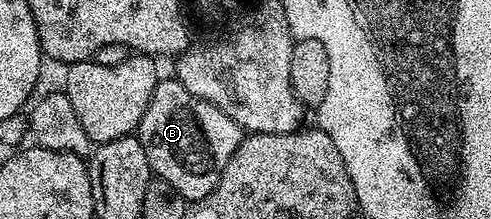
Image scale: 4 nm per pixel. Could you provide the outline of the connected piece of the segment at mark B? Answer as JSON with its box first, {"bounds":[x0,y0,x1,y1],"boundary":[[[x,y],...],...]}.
{"bounds":[138,79,242,203],"boundary":[[[160,79],[154,87],[154,95],[150,95],[146,115],[142,115],[140,120],[138,138],[145,148],[151,172],[159,180],[170,183],[170,187],[177,189],[184,200],[191,203],[202,200],[206,195],[210,195],[210,191],[214,191],[226,163],[230,163],[234,151],[240,146],[242,130],[238,123],[234,123],[234,119],[230,119],[230,115],[222,112],[217,105],[203,101],[198,95],[186,91],[180,81]]]}

